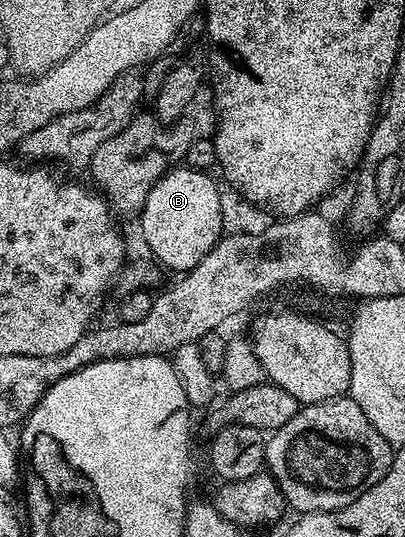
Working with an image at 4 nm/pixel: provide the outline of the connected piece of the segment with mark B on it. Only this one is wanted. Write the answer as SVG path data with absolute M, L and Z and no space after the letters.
M187 164L177 165L169 169L150 188L146 196L146 204L140 209L140 234L148 245L148 250L157 258L161 267L175 272L193 270L214 248L225 233L222 220L221 187L216 186L211 173L194 170Z

